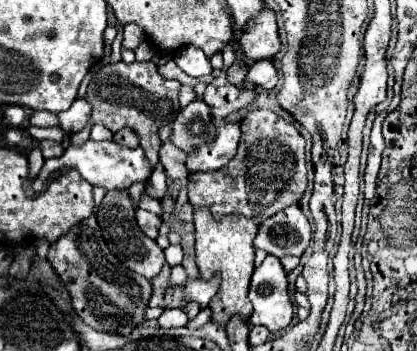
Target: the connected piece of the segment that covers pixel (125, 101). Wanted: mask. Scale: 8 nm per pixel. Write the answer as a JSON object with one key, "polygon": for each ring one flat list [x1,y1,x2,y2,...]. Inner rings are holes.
{"polygon":[[120,60,116,64,108,64,100,68,88,84,86,102,92,106,92,114,86,132,90,132,94,124,102,124,110,128,110,132,118,132,120,128,132,128,140,138,140,148,146,152,150,168,156,168,158,148,160,148,158,128,170,124,180,112,178,90,180,90,180,82,162,78,152,60,132,62,132,64]]}

